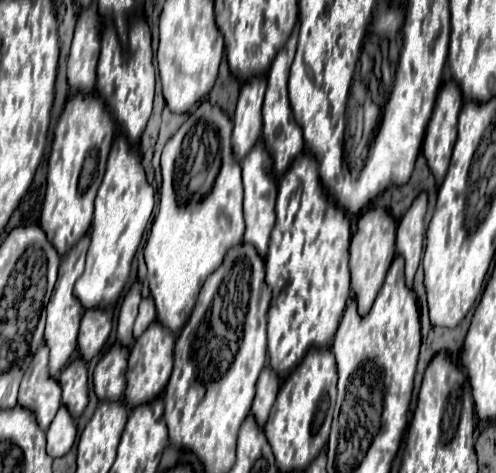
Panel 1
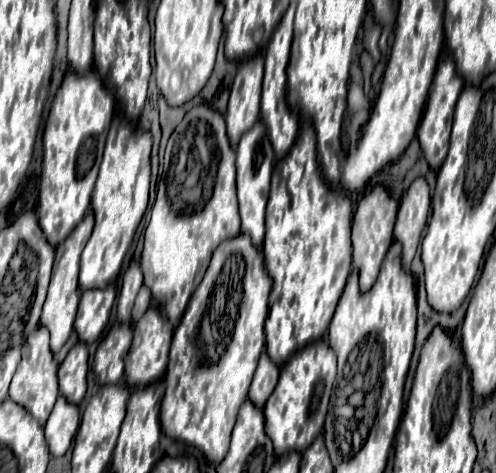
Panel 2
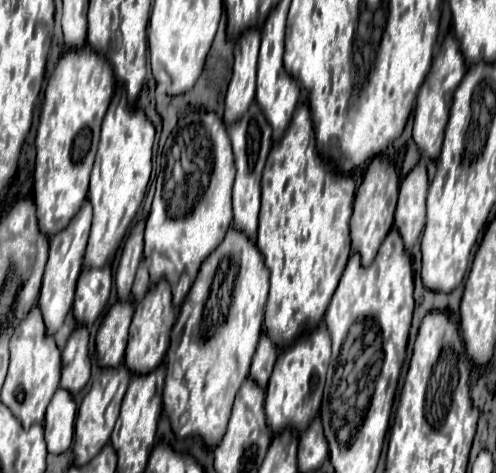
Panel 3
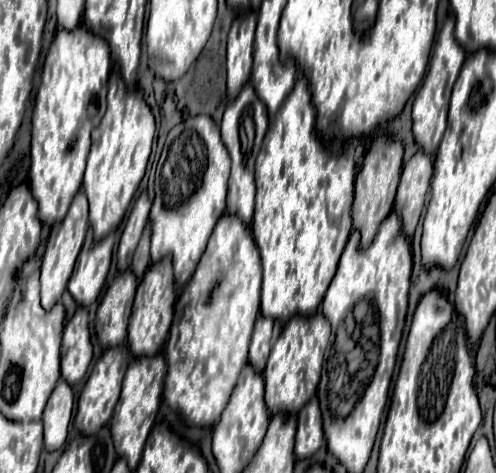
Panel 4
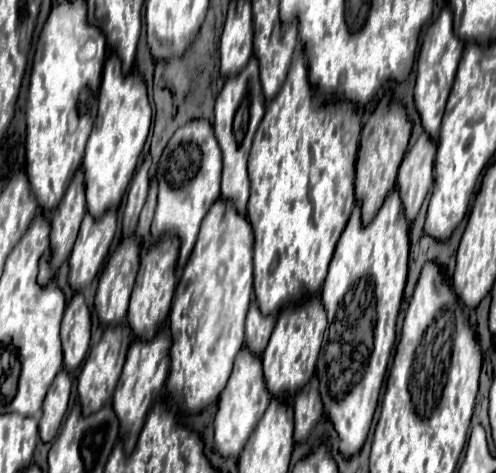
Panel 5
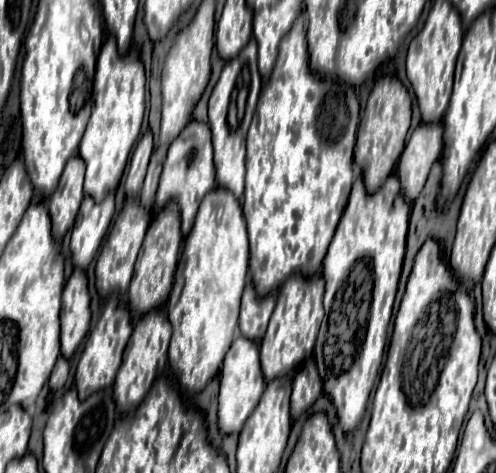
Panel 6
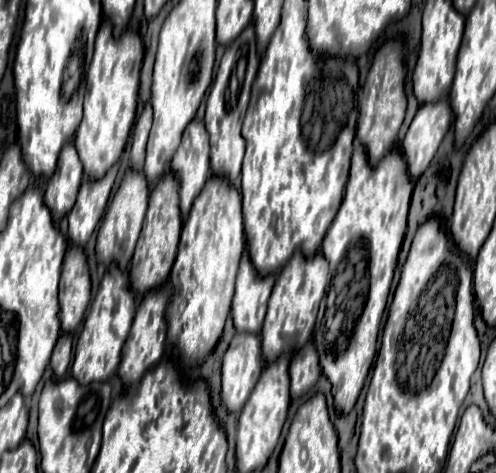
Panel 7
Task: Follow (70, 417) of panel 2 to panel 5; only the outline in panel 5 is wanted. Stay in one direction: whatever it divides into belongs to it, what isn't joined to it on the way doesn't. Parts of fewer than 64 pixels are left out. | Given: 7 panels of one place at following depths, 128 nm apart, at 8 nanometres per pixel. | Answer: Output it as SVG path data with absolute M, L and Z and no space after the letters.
M62 368L62 370L56 374L56 378L54 378L54 382L52 382L52 386L50 386L46 398L44 398L44 406L42 406L40 438L42 438L44 442L50 442L50 440L56 436L56 432L58 432L60 424L62 424L62 418L64 418L66 408L68 408L70 386L72 386L72 378L70 378L70 374Z

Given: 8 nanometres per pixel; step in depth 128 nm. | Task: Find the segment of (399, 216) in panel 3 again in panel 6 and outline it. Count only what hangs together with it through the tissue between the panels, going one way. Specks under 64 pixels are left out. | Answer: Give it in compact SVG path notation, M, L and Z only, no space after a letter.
M428 122L420 124L406 142L406 148L398 160L396 174L408 200L414 200L420 194L432 164L440 158L444 148L442 134L444 128L440 122Z

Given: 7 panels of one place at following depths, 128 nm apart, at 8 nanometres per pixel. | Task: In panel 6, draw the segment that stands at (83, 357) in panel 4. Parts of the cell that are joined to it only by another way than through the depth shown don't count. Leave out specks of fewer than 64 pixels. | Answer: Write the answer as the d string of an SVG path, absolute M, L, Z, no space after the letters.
M74 268L64 286L60 322L62 322L62 356L70 358L90 326L88 280L80 268Z

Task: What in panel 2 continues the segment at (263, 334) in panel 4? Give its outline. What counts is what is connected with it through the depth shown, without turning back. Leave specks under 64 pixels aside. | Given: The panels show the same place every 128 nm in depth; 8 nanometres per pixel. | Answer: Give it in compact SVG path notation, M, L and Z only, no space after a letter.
M262 352L260 360L258 360L258 368L256 368L252 384L250 384L250 400L258 408L264 408L264 400L268 400L268 396L272 394L278 374L280 374L278 366L268 358L266 352Z

